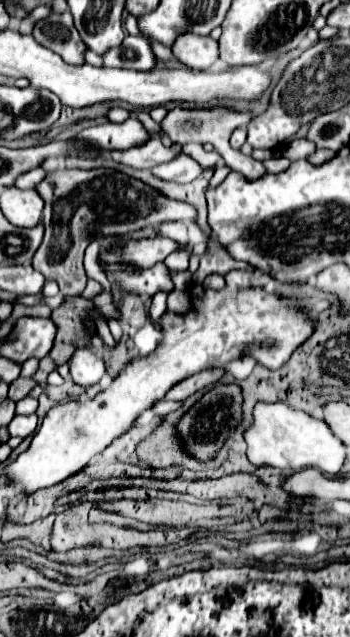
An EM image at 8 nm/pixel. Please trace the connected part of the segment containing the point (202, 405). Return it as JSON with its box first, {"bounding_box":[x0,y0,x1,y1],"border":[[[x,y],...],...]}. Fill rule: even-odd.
{"bounding_box":[179,384,241,462],"border":[[[215,384],[179,422],[179,432],[189,452],[201,462],[211,462],[223,442],[235,432],[241,422],[241,390],[235,384]]]}

